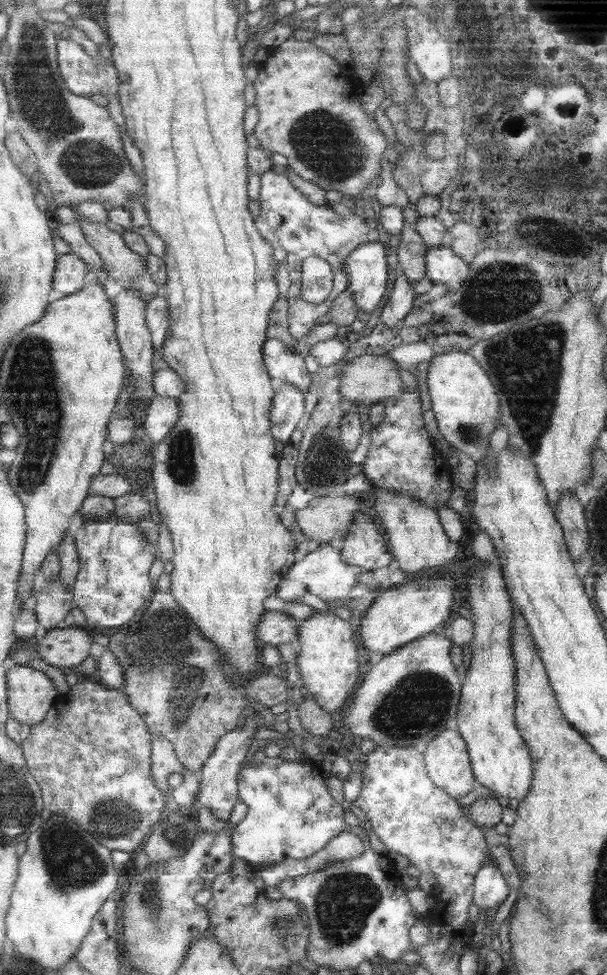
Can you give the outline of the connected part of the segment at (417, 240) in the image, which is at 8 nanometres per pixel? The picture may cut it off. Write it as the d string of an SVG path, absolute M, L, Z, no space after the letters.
M414 225L405 227L400 239L399 259L402 271L412 285L416 286L419 280L428 276L427 258L432 248Z

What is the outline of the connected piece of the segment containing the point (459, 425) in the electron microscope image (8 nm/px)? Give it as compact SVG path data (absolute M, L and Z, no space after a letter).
M452 351L431 360L427 383L441 434L452 446L473 456L476 462L482 460L489 449L490 433L500 418L499 398L490 376L480 368L474 356Z

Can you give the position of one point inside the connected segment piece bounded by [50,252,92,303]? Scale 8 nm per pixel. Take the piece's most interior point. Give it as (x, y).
(70, 279)

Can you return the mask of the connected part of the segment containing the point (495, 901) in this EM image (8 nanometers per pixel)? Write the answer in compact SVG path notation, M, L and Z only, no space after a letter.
M485 864L474 879L474 904L485 914L492 908L499 908L508 898L509 886L498 866Z

